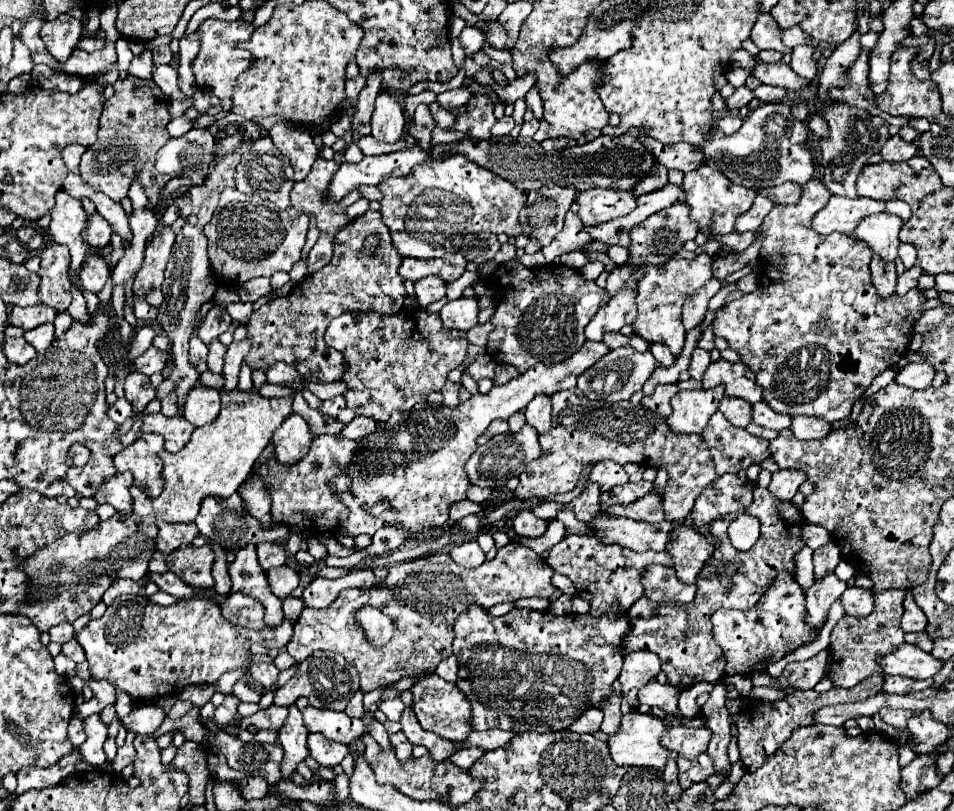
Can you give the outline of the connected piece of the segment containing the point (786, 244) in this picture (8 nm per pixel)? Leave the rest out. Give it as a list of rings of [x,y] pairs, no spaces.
[[[810,179],[806,185],[802,185],[802,197],[800,203],[796,205],[788,205],[788,207],[780,207],[776,205],[768,217],[764,219],[764,223],[754,231],[756,237],[762,237],[760,241],[760,261],[762,261],[762,271],[758,275],[758,289],[732,301],[726,303],[724,307],[720,307],[714,315],[712,321],[712,331],[714,335],[720,335],[728,341],[728,347],[732,351],[736,351],[742,359],[742,363],[748,363],[748,367],[756,373],[756,381],[758,385],[764,389],[764,401],[776,411],[776,413],[786,413],[786,415],[814,415],[814,417],[822,417],[828,419],[830,423],[836,423],[840,419],[850,417],[852,413],[852,405],[856,403],[856,399],[860,399],[864,395],[864,391],[870,387],[872,379],[876,375],[880,375],[884,369],[894,367],[904,355],[906,355],[906,347],[908,341],[912,337],[912,325],[916,323],[916,319],[920,317],[920,305],[924,303],[922,297],[922,289],[912,289],[906,295],[899,296],[896,293],[890,297],[880,299],[880,295],[876,293],[876,289],[872,287],[872,279],[870,279],[870,259],[872,259],[872,251],[868,251],[868,245],[856,241],[850,235],[842,235],[842,233],[830,233],[830,235],[820,235],[812,229],[811,216],[826,206],[828,199],[832,197],[832,193],[824,187],[822,181],[818,179]]]

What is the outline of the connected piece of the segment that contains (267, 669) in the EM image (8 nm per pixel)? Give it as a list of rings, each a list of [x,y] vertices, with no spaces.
[[[252,663],[250,665],[250,675],[252,679],[264,687],[266,691],[276,691],[278,689],[278,669],[272,663]]]

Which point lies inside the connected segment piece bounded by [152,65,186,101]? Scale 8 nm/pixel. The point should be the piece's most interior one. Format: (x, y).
(164, 76)

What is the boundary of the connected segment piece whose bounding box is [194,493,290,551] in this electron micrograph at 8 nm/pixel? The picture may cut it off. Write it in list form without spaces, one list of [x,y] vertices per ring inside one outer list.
[[[238,493],[220,499],[220,497],[206,497],[200,505],[200,513],[194,519],[194,525],[198,527],[200,535],[204,535],[208,541],[218,543],[224,551],[238,551],[238,547],[246,547],[252,543],[260,543],[260,541],[272,541],[272,539],[286,539],[288,537],[288,527],[286,525],[274,525],[272,529],[264,531],[264,527],[260,527],[260,523],[256,523],[256,519],[252,519],[252,515],[248,515],[248,511],[244,511],[242,499]]]

